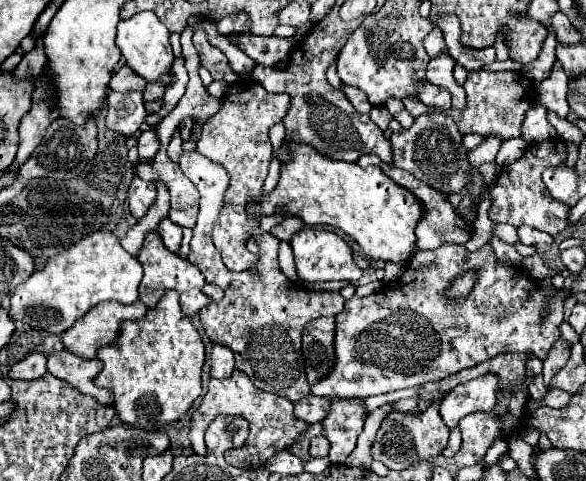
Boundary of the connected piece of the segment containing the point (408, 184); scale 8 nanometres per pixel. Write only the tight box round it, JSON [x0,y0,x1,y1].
[381,164,471,250]

